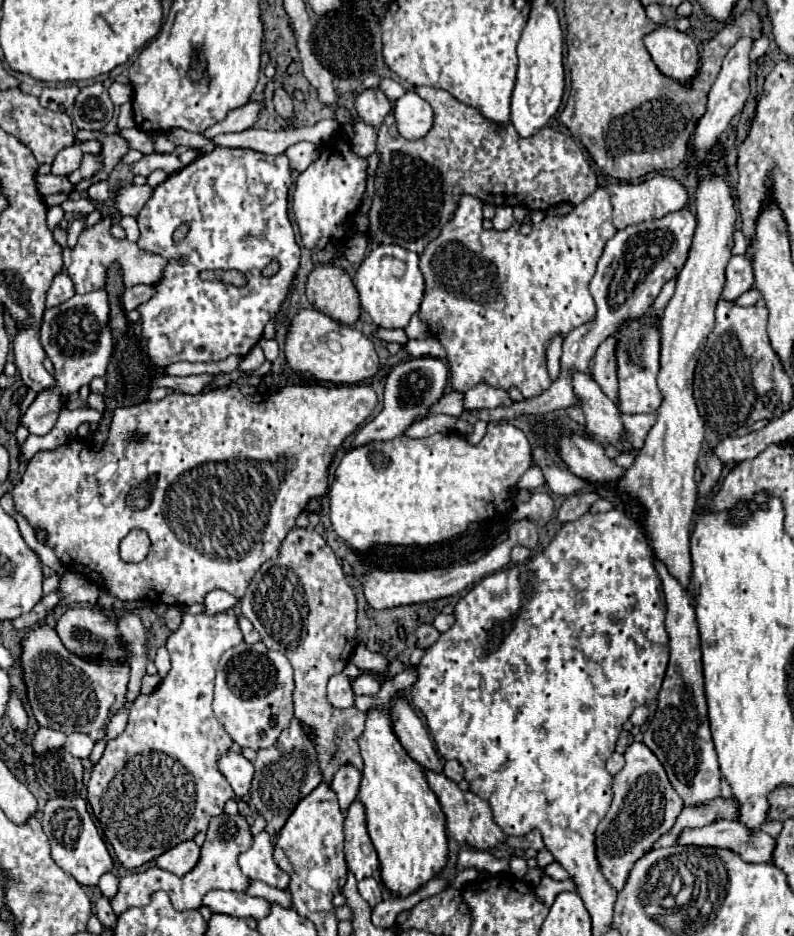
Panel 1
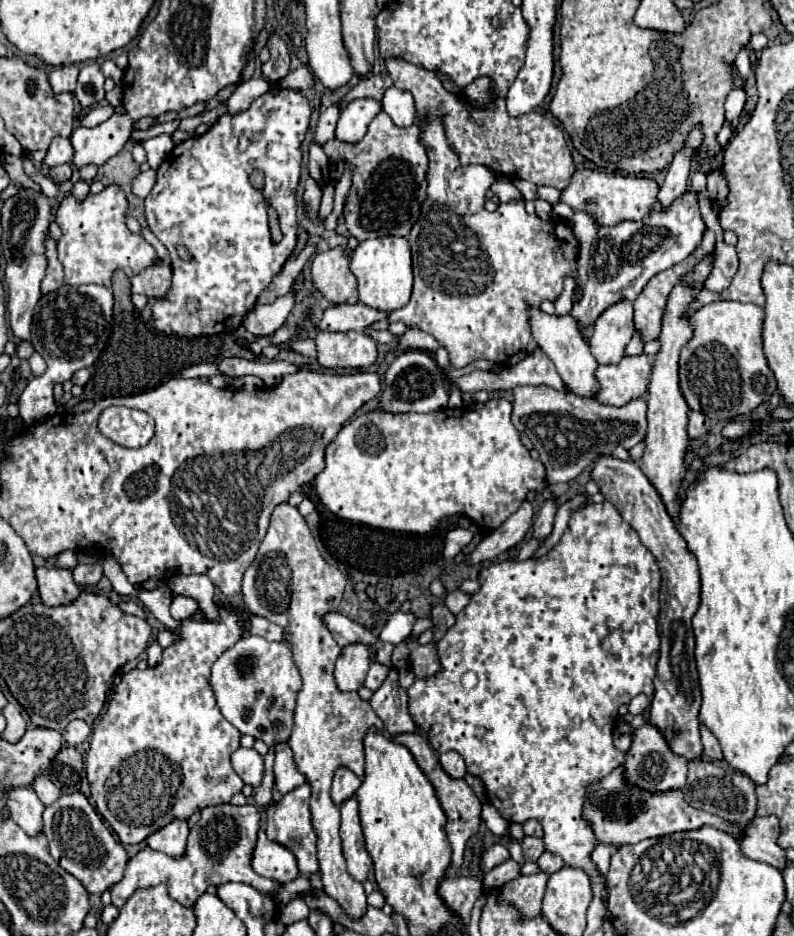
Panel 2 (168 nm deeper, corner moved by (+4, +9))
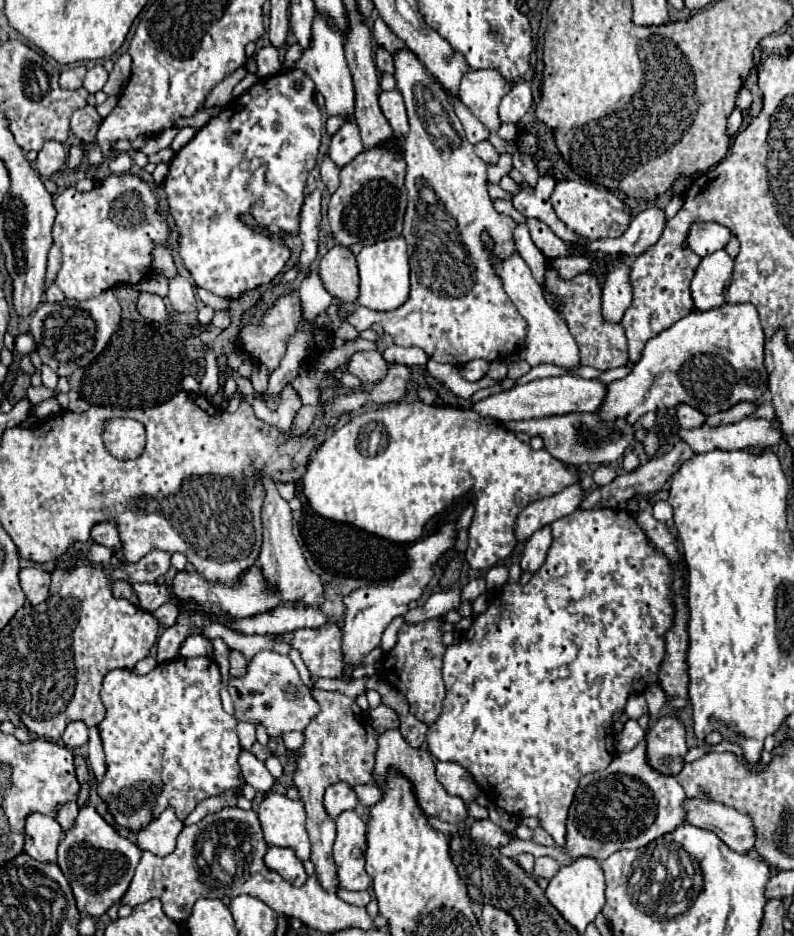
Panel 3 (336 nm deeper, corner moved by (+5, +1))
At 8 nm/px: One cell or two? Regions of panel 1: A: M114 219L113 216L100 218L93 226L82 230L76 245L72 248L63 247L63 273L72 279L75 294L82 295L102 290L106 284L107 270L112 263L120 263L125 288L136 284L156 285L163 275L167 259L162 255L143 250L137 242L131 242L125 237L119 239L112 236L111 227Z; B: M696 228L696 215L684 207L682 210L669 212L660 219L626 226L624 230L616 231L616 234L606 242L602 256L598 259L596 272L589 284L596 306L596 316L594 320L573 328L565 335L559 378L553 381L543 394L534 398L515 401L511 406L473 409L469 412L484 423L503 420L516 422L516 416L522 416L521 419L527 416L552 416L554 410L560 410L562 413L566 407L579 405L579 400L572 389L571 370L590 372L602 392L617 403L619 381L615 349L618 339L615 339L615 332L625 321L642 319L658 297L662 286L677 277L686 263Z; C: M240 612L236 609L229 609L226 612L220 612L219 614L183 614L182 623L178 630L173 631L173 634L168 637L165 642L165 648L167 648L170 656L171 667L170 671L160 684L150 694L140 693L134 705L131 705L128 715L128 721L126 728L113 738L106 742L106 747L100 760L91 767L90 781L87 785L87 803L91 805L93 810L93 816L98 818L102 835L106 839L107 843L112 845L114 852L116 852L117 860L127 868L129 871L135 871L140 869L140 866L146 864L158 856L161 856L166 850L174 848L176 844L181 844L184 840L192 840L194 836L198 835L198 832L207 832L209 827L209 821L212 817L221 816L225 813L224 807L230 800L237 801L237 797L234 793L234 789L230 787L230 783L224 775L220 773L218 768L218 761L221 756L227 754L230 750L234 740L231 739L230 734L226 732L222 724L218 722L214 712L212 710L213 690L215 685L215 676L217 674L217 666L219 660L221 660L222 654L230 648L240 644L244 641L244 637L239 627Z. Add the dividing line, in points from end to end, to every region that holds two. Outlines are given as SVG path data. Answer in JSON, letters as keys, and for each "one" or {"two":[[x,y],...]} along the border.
{"A":"one","B":{"two":[[614,335],[609,335],[595,349],[590,361],[590,371]]},"C":"one"}

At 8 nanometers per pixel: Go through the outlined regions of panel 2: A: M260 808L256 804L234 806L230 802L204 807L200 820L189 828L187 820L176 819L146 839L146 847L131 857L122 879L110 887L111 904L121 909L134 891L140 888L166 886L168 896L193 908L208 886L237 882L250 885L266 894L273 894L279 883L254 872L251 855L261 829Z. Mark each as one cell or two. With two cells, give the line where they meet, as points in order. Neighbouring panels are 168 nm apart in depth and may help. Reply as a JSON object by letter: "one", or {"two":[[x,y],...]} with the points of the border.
{"A":{"two":[[190,828],[187,834],[185,850],[180,856],[170,856],[146,846]]}}

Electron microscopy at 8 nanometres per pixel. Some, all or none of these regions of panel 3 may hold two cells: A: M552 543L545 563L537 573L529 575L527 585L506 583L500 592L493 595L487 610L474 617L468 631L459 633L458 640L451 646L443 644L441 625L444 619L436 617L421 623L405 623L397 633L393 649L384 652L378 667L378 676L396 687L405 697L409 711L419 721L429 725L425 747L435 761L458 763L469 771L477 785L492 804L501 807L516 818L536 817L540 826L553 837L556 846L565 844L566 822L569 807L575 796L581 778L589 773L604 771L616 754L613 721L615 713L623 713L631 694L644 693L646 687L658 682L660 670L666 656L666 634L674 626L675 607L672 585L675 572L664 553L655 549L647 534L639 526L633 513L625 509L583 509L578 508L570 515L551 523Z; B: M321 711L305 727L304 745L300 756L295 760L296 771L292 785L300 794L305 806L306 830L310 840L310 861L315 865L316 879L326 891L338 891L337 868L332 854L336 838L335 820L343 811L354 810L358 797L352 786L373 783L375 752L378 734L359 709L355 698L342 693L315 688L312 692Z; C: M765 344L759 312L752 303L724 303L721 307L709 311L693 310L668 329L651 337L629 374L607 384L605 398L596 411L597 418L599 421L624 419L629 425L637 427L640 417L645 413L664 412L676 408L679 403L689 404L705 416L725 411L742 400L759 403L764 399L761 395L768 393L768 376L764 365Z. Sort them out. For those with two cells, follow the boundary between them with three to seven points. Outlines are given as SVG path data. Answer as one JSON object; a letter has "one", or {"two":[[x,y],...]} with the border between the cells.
{"A":{"two":[[446,646],[441,666],[441,678],[445,693],[441,701],[440,715],[429,726]]},"B":{"two":[[351,786],[347,782],[339,781],[324,791],[322,805],[333,819]]},"C":"one"}

